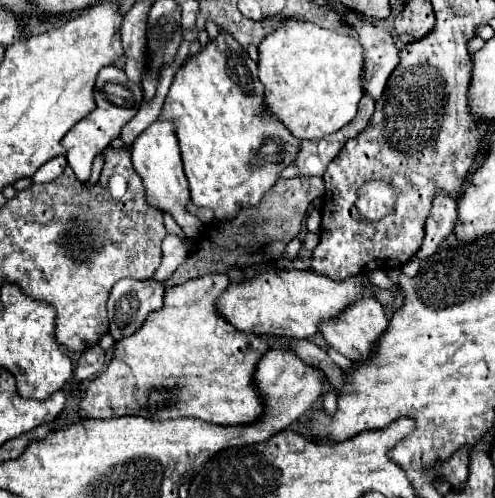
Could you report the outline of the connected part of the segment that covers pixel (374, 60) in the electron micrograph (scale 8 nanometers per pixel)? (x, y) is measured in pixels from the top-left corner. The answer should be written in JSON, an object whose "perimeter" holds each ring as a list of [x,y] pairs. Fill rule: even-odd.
{"perimeter":[[[347,11],[343,21],[359,33],[359,41],[367,49],[367,73],[363,75],[363,87],[367,93],[379,99],[391,71],[399,65],[399,49],[395,39],[385,27],[375,27],[359,11]]]}

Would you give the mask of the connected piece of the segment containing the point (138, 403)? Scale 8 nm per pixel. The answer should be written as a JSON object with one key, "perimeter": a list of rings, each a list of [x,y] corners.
{"perimeter":[[[209,273],[169,287],[163,307],[153,311],[135,335],[115,343],[107,371],[87,387],[87,395],[79,405],[81,417],[141,415],[153,421],[195,417],[213,425],[259,421],[265,413],[265,401],[255,385],[255,369],[269,343],[261,341],[261,335],[237,331],[217,311],[215,303],[229,285],[227,275]]]}

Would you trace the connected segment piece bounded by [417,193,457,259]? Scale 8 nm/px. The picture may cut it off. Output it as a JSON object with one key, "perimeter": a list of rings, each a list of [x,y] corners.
{"perimeter":[[[439,193],[433,201],[431,215],[425,223],[425,239],[417,257],[425,259],[433,255],[441,245],[441,241],[453,233],[455,223],[457,223],[457,203],[449,195]]]}

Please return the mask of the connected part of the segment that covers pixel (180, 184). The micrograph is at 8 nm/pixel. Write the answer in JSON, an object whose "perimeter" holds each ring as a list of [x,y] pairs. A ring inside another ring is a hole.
{"perimeter":[[[155,119],[139,137],[135,137],[131,145],[131,157],[133,157],[133,167],[143,179],[143,185],[147,189],[147,201],[159,207],[161,211],[169,211],[189,239],[196,239],[204,234],[205,225],[185,209],[185,203],[189,201],[189,187],[183,173],[175,125],[171,121]]]}

